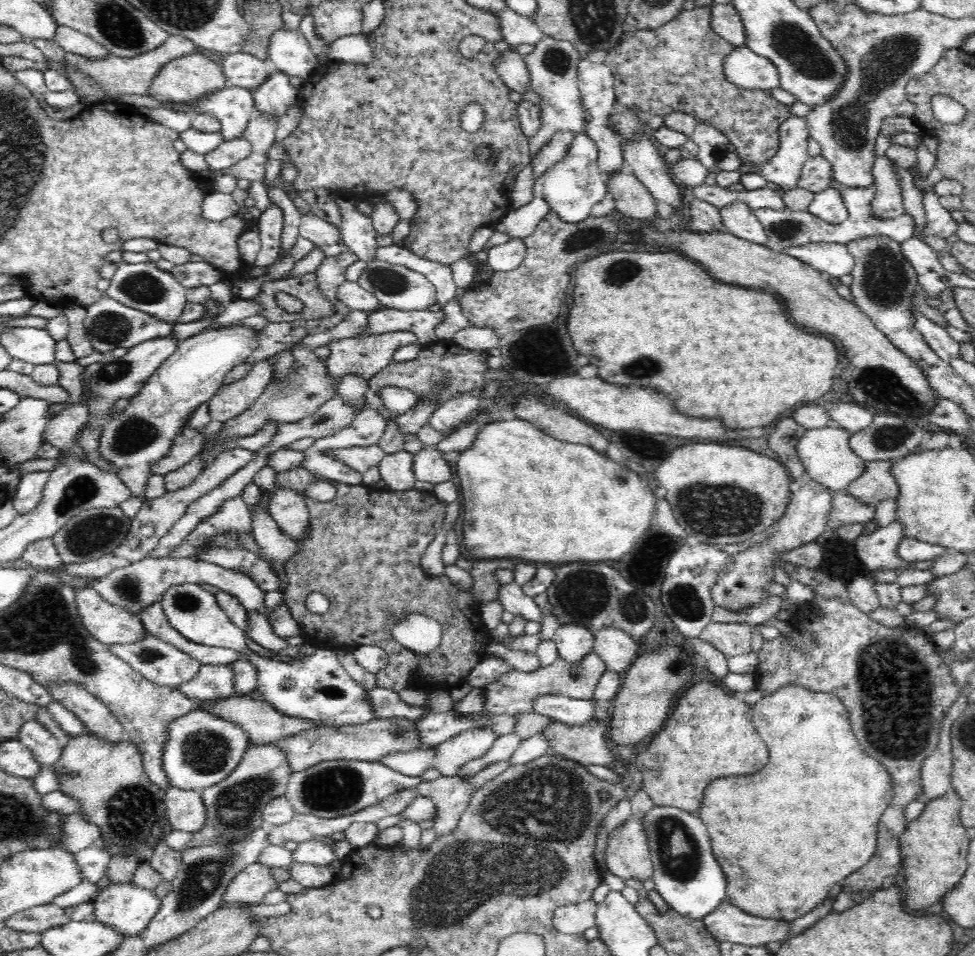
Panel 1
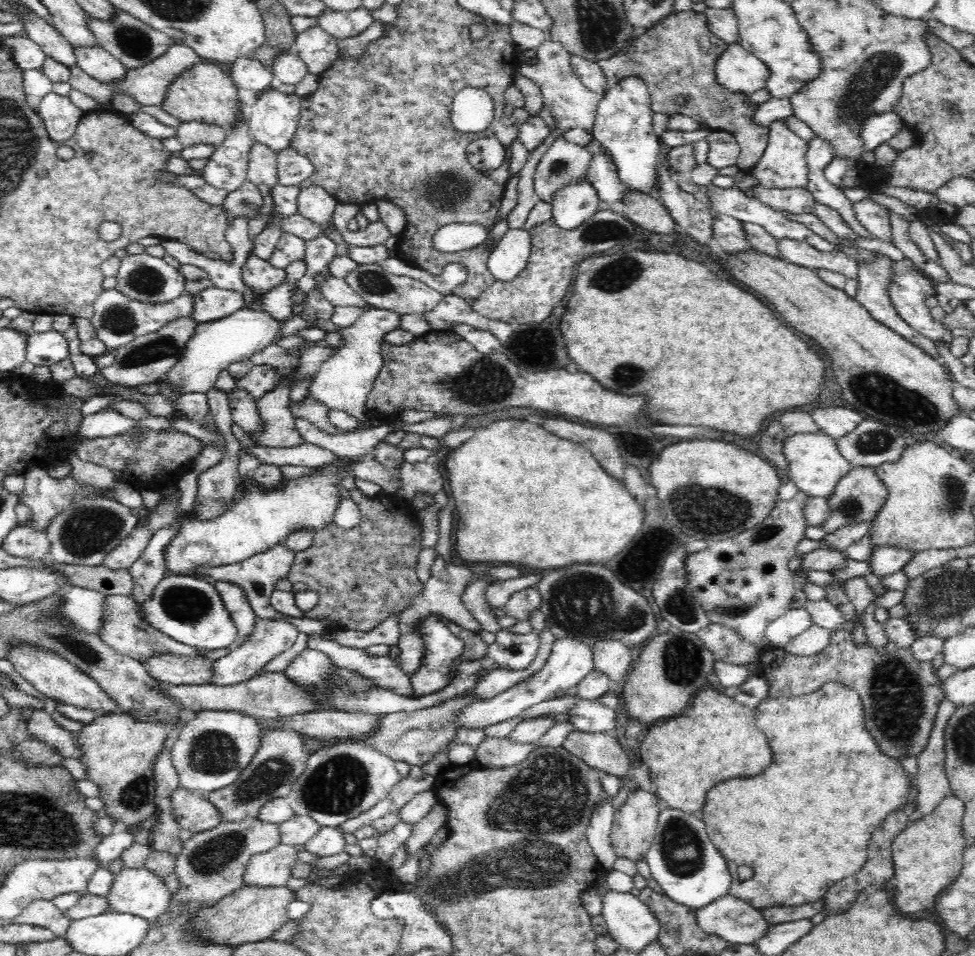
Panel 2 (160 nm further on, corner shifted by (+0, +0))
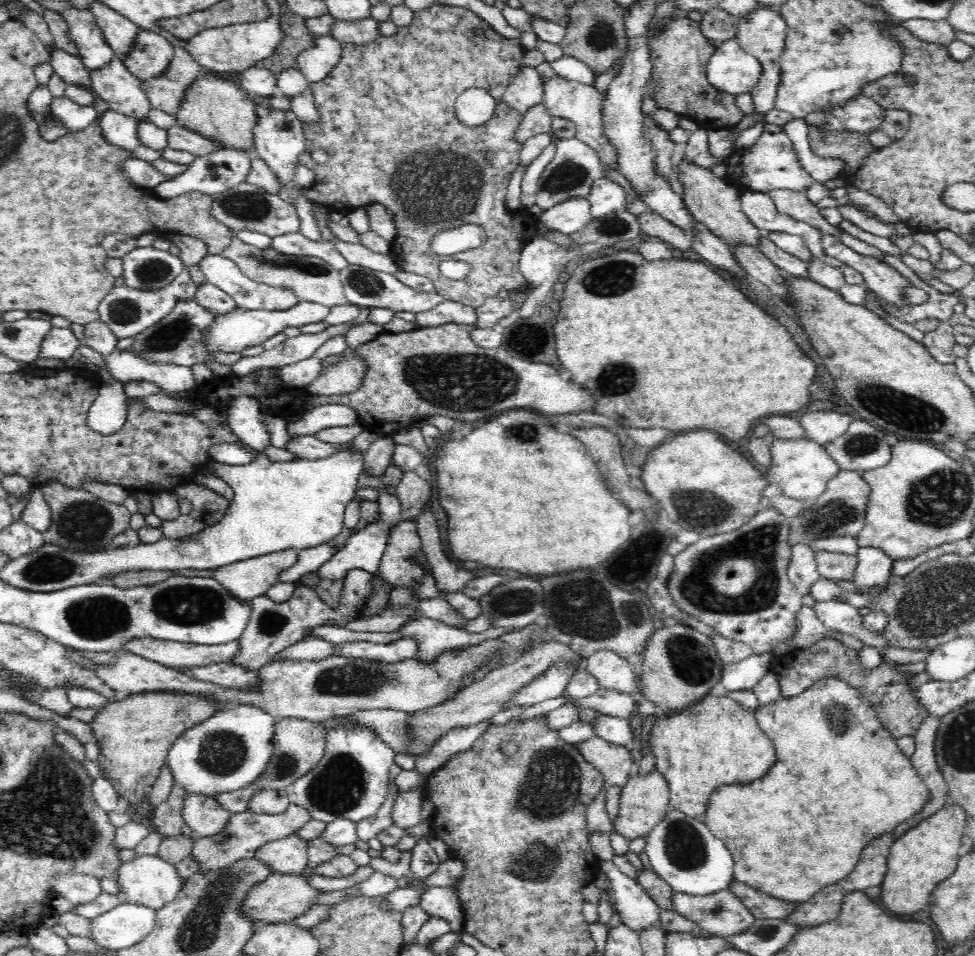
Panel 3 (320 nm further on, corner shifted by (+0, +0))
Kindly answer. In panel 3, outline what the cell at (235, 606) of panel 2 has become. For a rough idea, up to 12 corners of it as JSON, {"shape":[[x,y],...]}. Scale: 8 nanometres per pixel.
{"shape":[[298,549],[248,558],[213,577],[252,602],[296,564]]}

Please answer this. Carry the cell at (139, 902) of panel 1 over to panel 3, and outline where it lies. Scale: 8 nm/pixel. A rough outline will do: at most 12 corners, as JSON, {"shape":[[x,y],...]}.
{"shape":[[144,854],[121,864],[122,902],[154,911],[185,881],[174,863]]}

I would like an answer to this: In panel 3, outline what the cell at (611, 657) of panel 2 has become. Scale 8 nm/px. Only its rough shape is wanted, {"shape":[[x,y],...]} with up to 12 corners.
{"shape":[[596,650],[584,666],[598,684],[638,697],[640,680],[626,658]]}

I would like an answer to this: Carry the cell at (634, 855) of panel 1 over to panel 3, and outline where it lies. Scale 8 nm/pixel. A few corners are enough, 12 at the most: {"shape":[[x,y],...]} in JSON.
{"shape":[[656,769],[621,790],[614,830],[647,838],[666,817],[670,787]]}

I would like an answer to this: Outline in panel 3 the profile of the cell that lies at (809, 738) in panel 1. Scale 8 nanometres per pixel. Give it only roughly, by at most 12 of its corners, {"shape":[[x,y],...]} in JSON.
{"shape":[[822,678],[758,707],[776,764],[710,796],[733,879],[806,902],[928,786]]}

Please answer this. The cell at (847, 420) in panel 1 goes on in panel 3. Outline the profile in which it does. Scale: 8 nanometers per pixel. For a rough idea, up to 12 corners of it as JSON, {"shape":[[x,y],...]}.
{"shape":[[826,410],[798,420],[805,436],[825,445],[842,436],[854,418]]}

